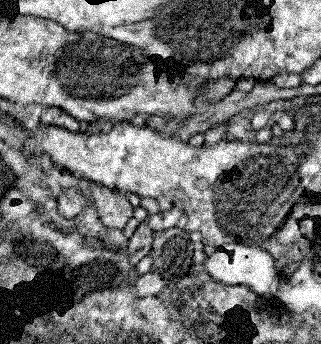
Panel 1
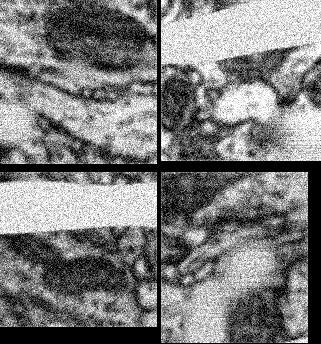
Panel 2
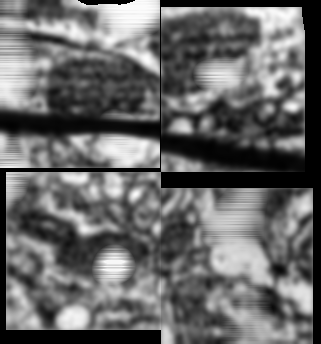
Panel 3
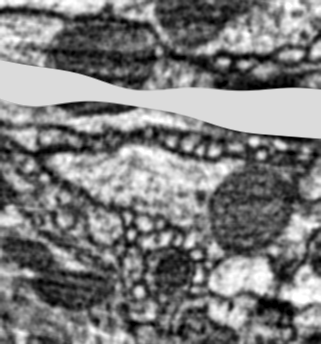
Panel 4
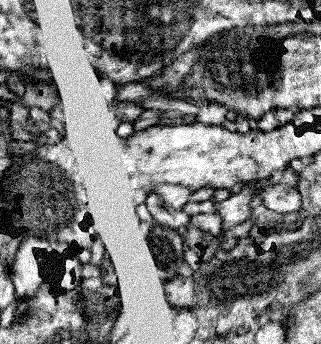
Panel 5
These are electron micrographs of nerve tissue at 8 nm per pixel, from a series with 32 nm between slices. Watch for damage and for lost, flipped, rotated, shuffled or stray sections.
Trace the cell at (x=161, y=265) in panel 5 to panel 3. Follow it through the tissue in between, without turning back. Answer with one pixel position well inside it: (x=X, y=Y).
(x=170, y=239)

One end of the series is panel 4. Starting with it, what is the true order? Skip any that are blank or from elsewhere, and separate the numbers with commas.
4, 1, 2, 3, 5

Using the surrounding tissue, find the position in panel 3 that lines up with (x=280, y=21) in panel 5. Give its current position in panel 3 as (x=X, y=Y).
(x=59, y=37)

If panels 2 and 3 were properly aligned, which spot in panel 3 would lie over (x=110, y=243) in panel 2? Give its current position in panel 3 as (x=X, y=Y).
(x=124, y=218)

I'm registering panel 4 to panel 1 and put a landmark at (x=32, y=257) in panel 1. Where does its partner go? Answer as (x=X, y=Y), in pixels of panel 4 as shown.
(x=28, y=259)

